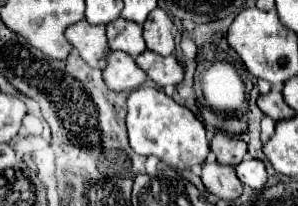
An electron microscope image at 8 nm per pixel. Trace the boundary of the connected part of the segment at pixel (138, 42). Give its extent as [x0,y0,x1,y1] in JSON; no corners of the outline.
[106,17,146,59]

